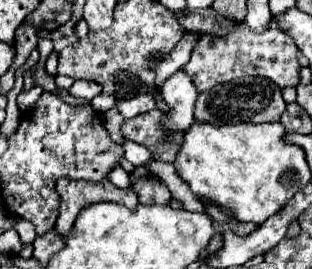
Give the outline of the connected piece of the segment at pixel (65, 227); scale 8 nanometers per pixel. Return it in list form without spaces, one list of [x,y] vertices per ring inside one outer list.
[[[60,178],[56,188],[60,194],[60,216],[56,220],[56,230],[62,234],[62,238],[66,238],[66,234],[70,234],[78,212],[88,204],[116,202],[130,210],[134,210],[138,204],[136,192],[132,188],[116,188],[110,180],[86,182],[86,180]]]

